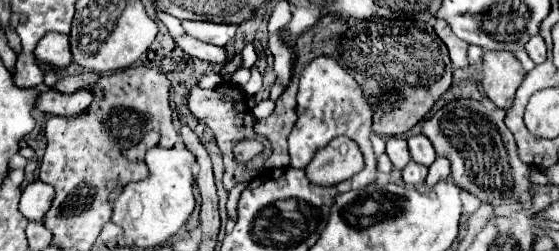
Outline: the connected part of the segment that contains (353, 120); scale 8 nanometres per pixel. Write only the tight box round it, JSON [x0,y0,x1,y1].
[288,56,376,178]

